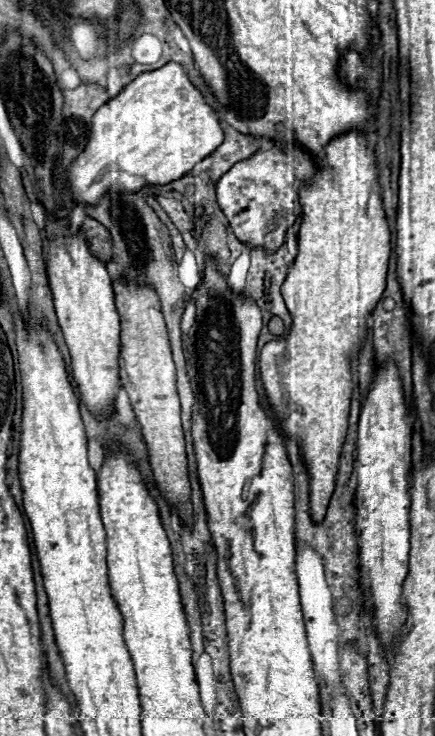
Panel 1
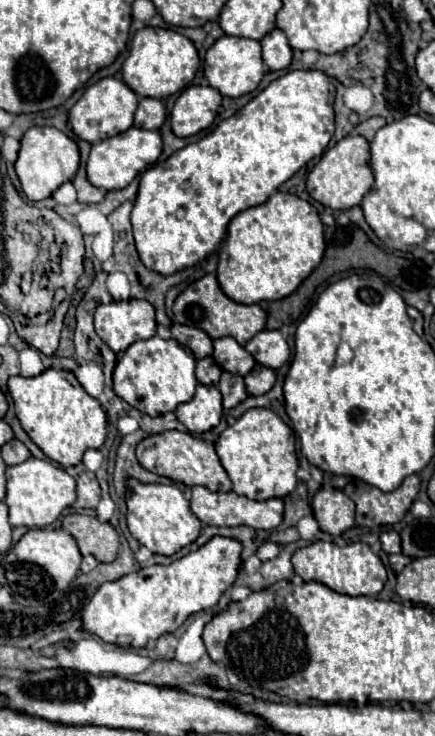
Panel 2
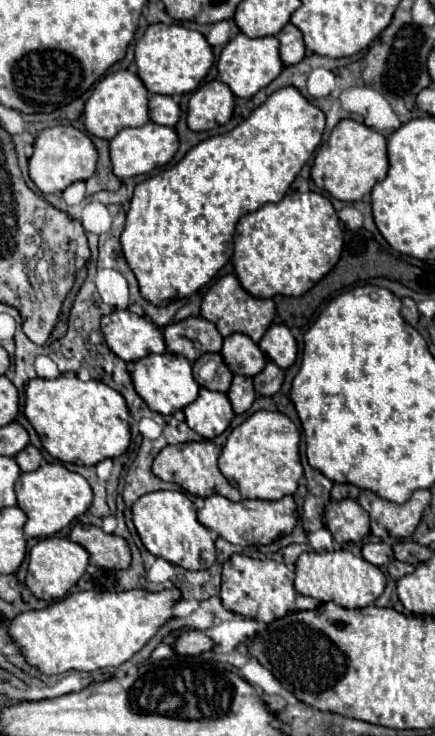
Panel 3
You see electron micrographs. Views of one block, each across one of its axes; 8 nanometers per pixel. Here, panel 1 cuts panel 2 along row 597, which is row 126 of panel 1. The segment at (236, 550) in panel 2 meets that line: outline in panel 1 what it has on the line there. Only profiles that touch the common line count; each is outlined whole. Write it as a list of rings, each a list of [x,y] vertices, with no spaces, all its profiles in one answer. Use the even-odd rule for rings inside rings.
[[[168,62],[158,70],[142,72],[94,114],[88,146],[66,170],[66,186],[76,202],[96,204],[108,190],[140,190],[150,184],[168,184],[188,174],[192,166],[210,156],[222,142],[224,132],[216,110],[204,102],[202,92],[188,80],[184,66]]]

